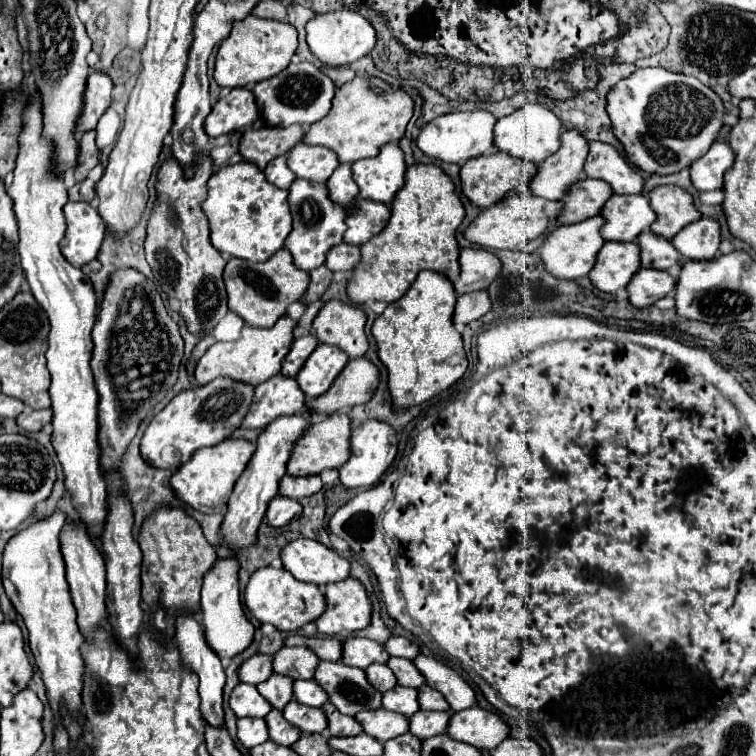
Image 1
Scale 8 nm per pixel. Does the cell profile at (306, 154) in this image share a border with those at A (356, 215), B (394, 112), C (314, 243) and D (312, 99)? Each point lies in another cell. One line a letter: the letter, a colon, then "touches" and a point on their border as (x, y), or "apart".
A: apart
B: touches (326, 147)
C: touches (311, 180)
D: apart

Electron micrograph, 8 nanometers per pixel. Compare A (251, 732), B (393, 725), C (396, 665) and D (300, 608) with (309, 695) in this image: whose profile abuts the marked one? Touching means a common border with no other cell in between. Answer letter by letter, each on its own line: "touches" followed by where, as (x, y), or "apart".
A: apart
B: apart
C: apart
D: apart

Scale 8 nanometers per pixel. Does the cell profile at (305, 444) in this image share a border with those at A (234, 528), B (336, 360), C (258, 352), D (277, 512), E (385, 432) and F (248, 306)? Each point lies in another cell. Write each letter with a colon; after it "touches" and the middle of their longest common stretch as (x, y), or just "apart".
A: touches (293, 448)
B: apart
C: apart
D: apart
E: touches (350, 449)
F: apart

